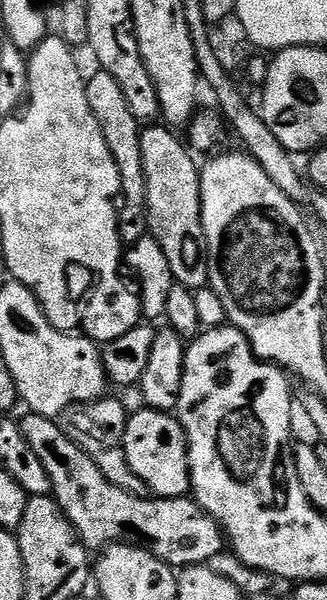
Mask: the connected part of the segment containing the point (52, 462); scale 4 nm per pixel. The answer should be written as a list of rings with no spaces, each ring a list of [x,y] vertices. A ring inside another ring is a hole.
[[[31,411],[25,412],[24,418],[19,418],[18,424],[22,431],[22,439],[30,443],[34,450],[34,455],[42,462],[42,467],[46,467],[46,475],[50,475],[52,480],[51,496],[55,497],[60,510],[66,515],[69,523],[75,527],[80,541],[90,551],[100,551],[109,545],[118,545],[121,543],[131,543],[141,546],[152,553],[159,561],[166,562],[173,567],[187,567],[189,565],[203,565],[211,562],[211,557],[219,555],[223,549],[226,549],[226,538],[217,525],[214,518],[209,517],[195,500],[187,496],[182,497],[158,497],[149,495],[146,497],[135,497],[122,487],[114,487],[110,479],[98,471],[94,459],[82,451],[68,436],[62,431],[62,427],[51,417],[43,417]]]

